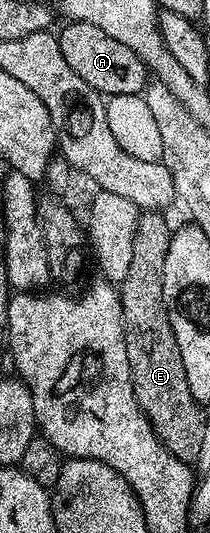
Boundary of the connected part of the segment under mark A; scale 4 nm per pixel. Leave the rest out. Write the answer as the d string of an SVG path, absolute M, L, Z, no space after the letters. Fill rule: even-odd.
M67 21L63 30L58 30L59 47L61 55L65 57L65 63L89 83L101 95L108 98L117 95L142 94L149 84L147 65L125 43L117 43L113 35L105 35L101 27L93 27L93 23L81 23L80 21Z

